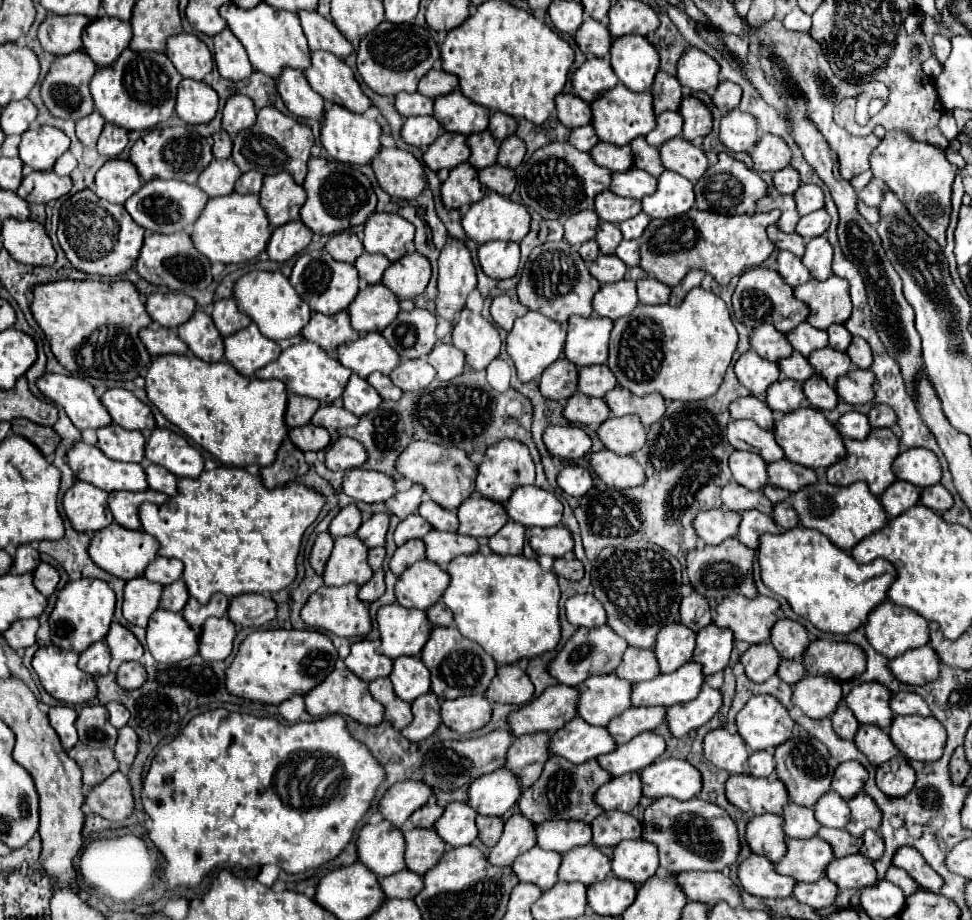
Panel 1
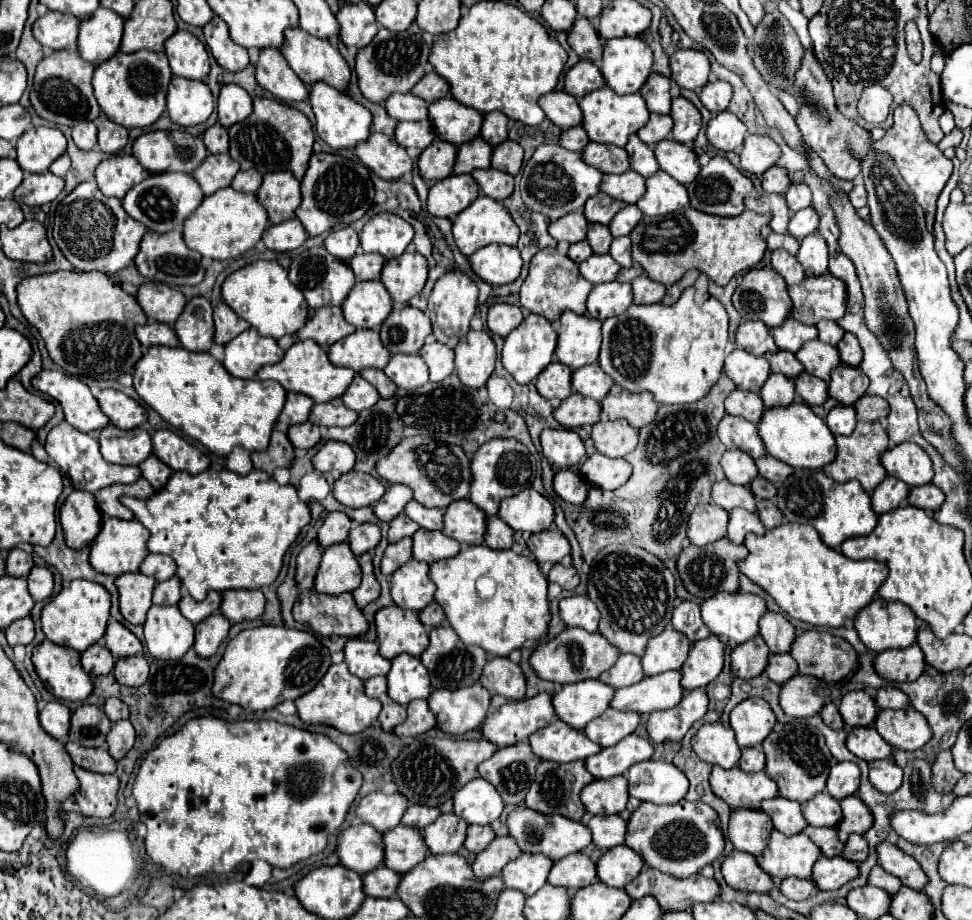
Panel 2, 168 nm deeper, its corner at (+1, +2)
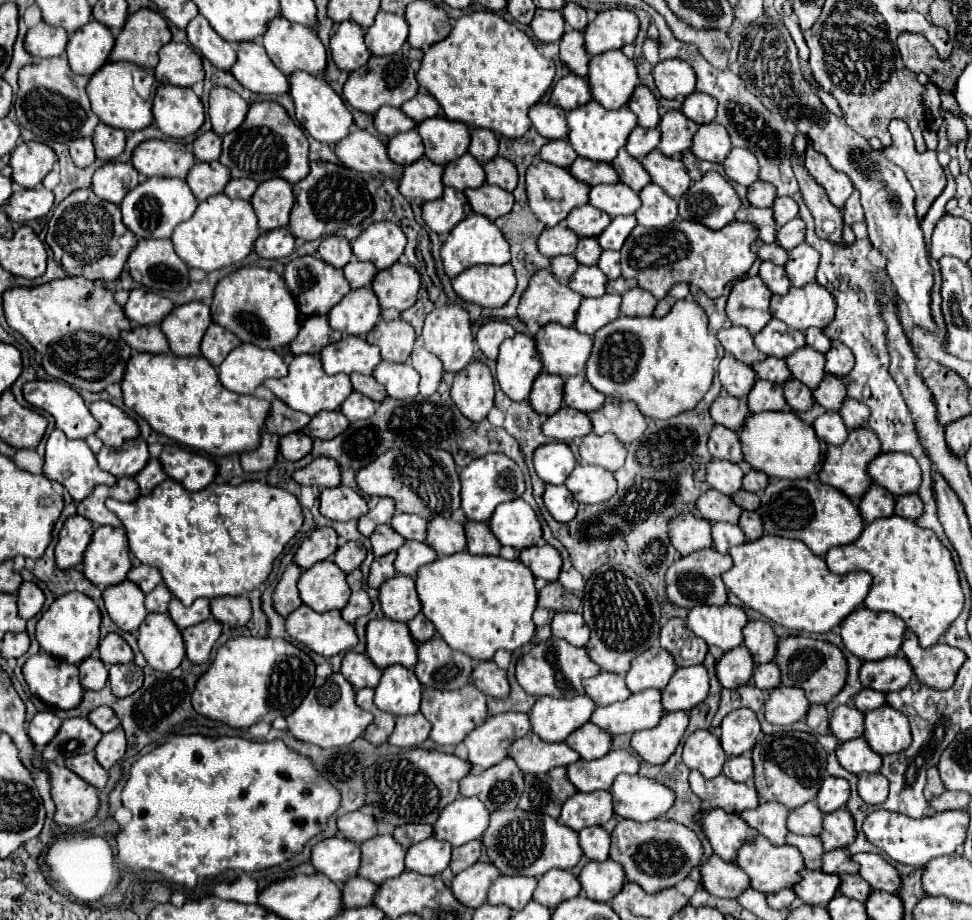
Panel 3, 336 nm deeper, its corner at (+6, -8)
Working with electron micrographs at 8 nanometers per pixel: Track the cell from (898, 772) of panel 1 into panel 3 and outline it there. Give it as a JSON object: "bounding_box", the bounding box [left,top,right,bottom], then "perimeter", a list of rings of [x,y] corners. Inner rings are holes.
{"bounding_box":[858,772,888,806],"perimeter":[[[864,772],[858,776],[858,794],[866,804],[880,806],[888,796],[888,780],[878,772]]]}

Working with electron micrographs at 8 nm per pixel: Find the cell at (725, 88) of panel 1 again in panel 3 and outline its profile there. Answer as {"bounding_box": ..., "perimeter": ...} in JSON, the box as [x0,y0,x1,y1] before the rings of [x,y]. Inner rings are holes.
{"bounding_box":[682,92,716,124],"perimeter":[[[692,92],[682,104],[682,112],[696,124],[710,124],[716,116],[716,100],[708,94]]]}

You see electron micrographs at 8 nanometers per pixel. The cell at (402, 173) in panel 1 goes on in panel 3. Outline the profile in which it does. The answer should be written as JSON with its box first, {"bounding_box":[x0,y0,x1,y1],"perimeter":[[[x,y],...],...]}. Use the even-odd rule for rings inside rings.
{"bounding_box":[332,130,402,174],"perimeter":[[[352,130],[350,138],[344,138],[336,144],[336,148],[332,148],[334,154],[338,156],[338,160],[356,170],[356,172],[386,172],[386,174],[398,174],[402,172],[402,166],[394,164],[388,154],[386,154],[386,146],[372,136],[366,130]]]}

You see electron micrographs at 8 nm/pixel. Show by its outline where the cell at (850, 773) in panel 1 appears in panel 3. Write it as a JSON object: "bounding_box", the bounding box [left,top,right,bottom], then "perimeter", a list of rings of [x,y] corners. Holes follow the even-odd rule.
{"bounding_box":[816,778,848,814],"perimeter":[[[826,778],[822,782],[822,788],[820,788],[820,794],[816,796],[816,804],[818,808],[828,814],[828,812],[834,812],[838,808],[844,808],[848,802],[848,782],[844,778]]]}

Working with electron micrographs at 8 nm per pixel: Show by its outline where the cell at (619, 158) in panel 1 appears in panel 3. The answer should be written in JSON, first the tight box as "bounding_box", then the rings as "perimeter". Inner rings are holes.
{"bounding_box":[570,158,618,186],"perimeter":[[[576,158],[570,166],[570,174],[588,186],[596,184],[616,184],[618,174],[610,164],[604,162],[588,162],[586,158]]]}

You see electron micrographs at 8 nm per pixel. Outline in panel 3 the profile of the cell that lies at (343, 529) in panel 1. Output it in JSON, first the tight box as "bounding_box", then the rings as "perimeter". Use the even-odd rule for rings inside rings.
{"bounding_box":[294,528,338,570],"perimeter":[[[316,528],[296,550],[294,564],[298,564],[302,570],[312,568],[316,562],[322,562],[330,558],[338,548],[338,534],[334,528]]]}

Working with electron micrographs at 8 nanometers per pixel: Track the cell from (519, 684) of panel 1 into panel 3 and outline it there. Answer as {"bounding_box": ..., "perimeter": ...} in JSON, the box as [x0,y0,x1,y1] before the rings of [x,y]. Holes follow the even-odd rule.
{"bounding_box":[472,660,510,698],"perimeter":[[[492,660],[478,662],[478,666],[474,666],[472,682],[486,696],[490,694],[494,698],[506,698],[510,692],[510,686],[506,680],[506,670],[498,668]]]}

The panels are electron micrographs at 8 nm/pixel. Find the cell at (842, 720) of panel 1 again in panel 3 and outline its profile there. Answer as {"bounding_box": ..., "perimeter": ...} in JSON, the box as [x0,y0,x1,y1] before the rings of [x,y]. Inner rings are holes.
{"bounding_box":[806,706,828,734],"perimeter":[[[810,706],[806,714],[806,724],[816,734],[828,734],[828,712],[824,706]]]}

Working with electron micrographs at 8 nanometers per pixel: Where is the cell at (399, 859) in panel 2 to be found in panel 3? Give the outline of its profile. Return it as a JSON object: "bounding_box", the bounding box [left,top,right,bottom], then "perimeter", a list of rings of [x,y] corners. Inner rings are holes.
{"bounding_box":[358,836,406,884],"perimeter":[[[374,836],[360,844],[362,860],[358,876],[382,884],[404,872],[406,850],[392,836]]]}

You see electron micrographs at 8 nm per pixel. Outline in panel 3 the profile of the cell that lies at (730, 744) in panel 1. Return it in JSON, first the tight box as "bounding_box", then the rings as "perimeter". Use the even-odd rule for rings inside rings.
{"bounding_box":[684,730,726,778],"perimeter":[[[708,730],[692,732],[684,742],[684,764],[690,770],[698,770],[704,778],[716,778],[722,772],[726,754],[720,740]]]}

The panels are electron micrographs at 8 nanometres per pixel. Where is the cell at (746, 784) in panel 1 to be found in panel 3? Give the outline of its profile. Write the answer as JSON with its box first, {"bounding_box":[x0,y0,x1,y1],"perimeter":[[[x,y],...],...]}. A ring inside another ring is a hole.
{"bounding_box":[688,770,758,812],"perimeter":[[[692,770],[688,776],[692,792],[702,800],[702,808],[722,808],[726,812],[742,812],[758,806],[758,794],[754,786],[732,782],[724,774],[706,780],[698,770]]]}

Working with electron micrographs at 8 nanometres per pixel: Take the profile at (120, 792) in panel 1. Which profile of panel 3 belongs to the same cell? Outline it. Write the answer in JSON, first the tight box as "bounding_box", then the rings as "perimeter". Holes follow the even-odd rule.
{"bounding_box":[46,762,98,826],"perimeter":[[[46,762],[50,774],[50,792],[56,804],[54,822],[62,826],[80,826],[98,812],[98,790],[76,776],[66,766]]]}

